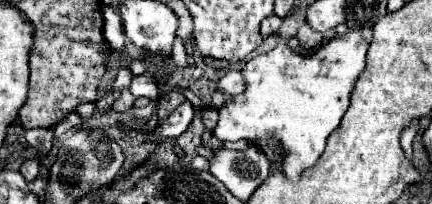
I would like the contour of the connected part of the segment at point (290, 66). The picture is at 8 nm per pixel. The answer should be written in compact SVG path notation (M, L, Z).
M349 30L345 36L333 36L327 44L319 46L315 54L309 58L293 52L287 44L279 44L269 54L261 54L247 60L247 64L241 70L245 80L245 90L219 108L219 122L213 134L221 142L241 140L241 138L249 140L253 146L261 148L271 162L275 160L277 146L283 144L287 148L287 156L283 156L283 172L287 172L291 180L299 180L301 170L309 168L319 160L319 156L325 150L329 134L341 124L341 118L349 108L349 98L355 88L355 82L365 68L365 54L367 54L367 42L361 30Z

